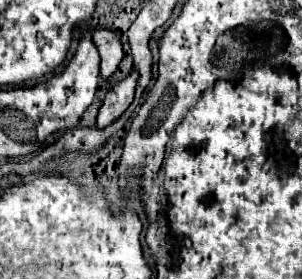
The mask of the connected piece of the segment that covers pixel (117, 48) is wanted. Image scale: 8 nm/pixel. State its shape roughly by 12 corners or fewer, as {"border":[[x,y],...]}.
{"border":[[114,32],[92,34],[100,54],[100,76],[108,80],[124,58]]}

